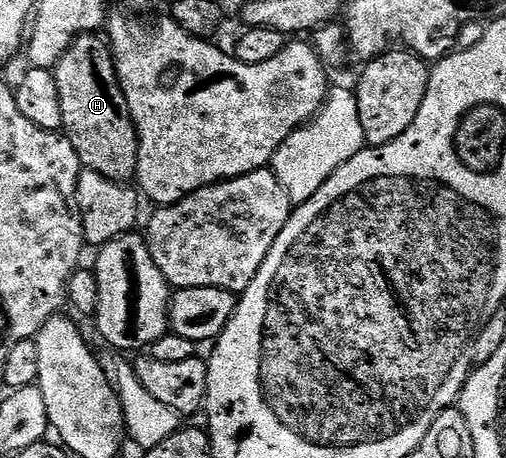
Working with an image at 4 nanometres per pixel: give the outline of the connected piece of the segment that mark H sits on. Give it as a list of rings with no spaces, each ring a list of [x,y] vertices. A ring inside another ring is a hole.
[[[82,34],[80,38],[75,38],[71,47],[63,53],[61,60],[55,65],[53,73],[63,121],[61,130],[69,140],[69,144],[73,144],[73,152],[77,152],[80,167],[97,172],[111,182],[126,183],[135,177],[139,142],[135,139],[135,126],[131,123],[127,101],[123,89],[119,86],[115,59],[111,57],[108,43],[100,38],[95,34]]]

